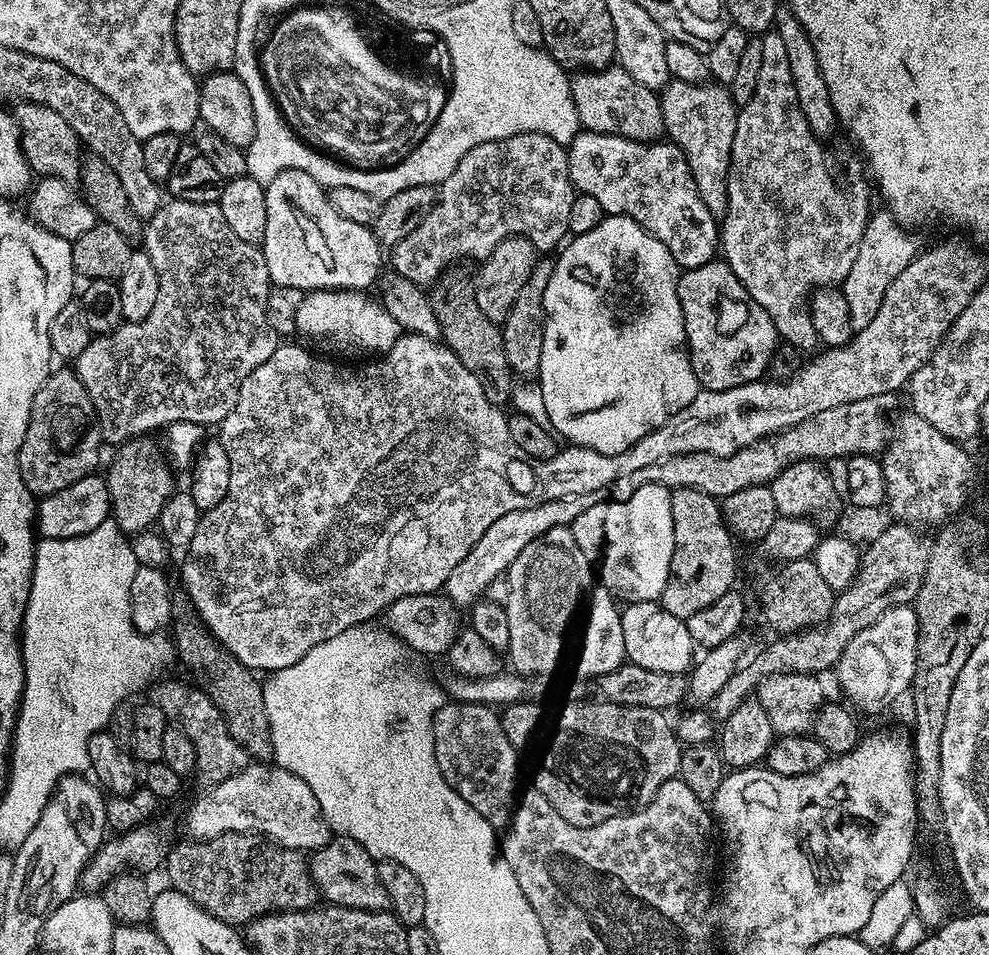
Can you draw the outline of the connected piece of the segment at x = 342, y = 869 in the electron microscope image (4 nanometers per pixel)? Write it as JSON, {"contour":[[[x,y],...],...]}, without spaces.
{"contour":[[[333,835],[326,846],[316,849],[308,860],[308,872],[316,883],[317,893],[324,896],[329,905],[354,910],[383,912],[389,907],[386,890],[378,882],[376,873],[377,861],[362,845],[354,842],[349,836]]]}

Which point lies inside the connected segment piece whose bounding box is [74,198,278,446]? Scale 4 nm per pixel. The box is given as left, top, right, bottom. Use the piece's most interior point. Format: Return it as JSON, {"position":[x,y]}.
{"position":[185,362]}

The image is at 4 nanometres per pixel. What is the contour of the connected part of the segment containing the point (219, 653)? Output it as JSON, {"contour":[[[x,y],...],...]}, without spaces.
{"contour":[[[182,588],[172,593],[171,616],[170,634],[177,661],[194,670],[208,670],[210,684],[206,686],[207,694],[226,718],[231,737],[247,750],[249,757],[260,762],[267,761],[272,755],[272,742],[269,738],[263,685],[259,677],[253,669],[225,652],[209,635],[190,602],[190,596]]]}

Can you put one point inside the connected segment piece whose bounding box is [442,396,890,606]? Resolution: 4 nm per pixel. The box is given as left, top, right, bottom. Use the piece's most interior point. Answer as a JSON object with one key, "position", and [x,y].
{"position":[861,428]}

